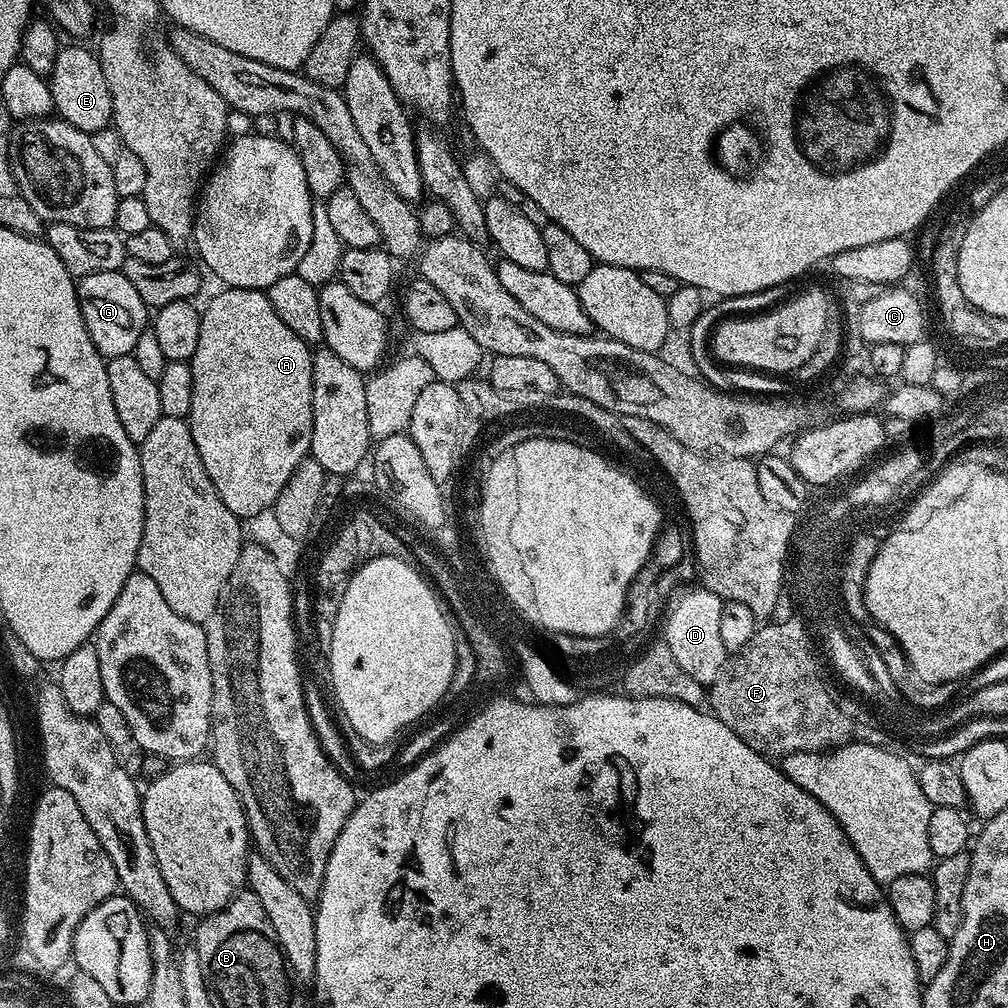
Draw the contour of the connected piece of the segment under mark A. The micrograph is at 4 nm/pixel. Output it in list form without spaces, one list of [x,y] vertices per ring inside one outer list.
[[[225,287],[208,305],[203,305],[200,313],[200,329],[198,330],[198,350],[194,350],[191,358],[192,377],[194,378],[194,394],[196,403],[190,406],[187,422],[192,431],[194,446],[198,450],[198,458],[202,458],[202,466],[206,466],[206,474],[210,474],[210,482],[214,482],[214,490],[218,490],[218,498],[226,502],[226,510],[234,515],[260,516],[275,505],[278,494],[282,494],[282,486],[290,482],[290,474],[312,450],[312,353],[313,349],[278,314],[274,314],[274,306],[270,306],[267,295],[255,288]]]

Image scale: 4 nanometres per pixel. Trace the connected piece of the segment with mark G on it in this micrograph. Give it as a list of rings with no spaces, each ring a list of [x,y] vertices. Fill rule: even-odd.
[[[123,271],[83,276],[78,280],[76,293],[86,330],[100,355],[105,358],[130,356],[134,350],[134,342],[138,342],[138,334],[142,334],[149,327],[150,310],[142,302],[138,290],[130,286]]]

